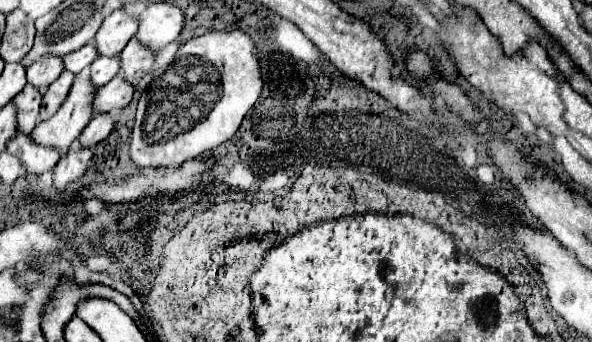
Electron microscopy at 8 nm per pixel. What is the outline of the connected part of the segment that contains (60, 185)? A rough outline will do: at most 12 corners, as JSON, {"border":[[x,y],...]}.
{"border":[[76,139],[54,167],[54,187],[68,183],[88,169],[94,147]]}

